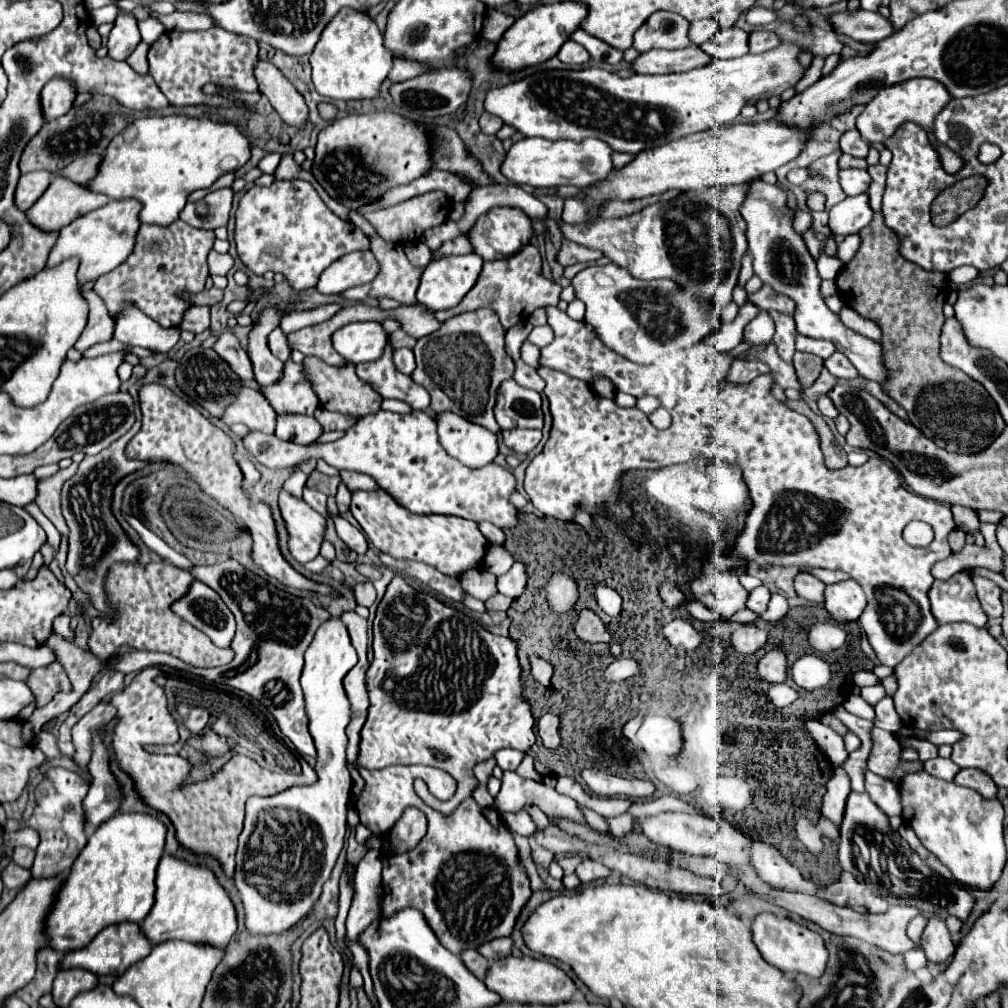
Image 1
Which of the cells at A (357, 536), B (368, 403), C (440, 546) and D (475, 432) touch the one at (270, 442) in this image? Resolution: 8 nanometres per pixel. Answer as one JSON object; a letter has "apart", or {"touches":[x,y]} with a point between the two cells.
{"A":"apart","B":{"touches":[369,414]},"C":{"touches":[424,514]},"D":{"touches":[453,456]}}

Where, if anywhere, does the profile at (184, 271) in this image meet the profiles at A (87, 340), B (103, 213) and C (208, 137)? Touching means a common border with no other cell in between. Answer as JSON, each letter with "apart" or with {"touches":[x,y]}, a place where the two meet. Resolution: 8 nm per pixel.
{"A":{"touches":[104,303]},"B":{"touches":[127,256]},"C":{"touches":[160,225]}}

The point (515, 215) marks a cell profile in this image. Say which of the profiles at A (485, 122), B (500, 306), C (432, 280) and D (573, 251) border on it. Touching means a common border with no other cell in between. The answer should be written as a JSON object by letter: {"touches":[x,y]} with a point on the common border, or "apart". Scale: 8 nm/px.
{"A":"apart","B":{"touches":[508,256]},"C":{"touches":[480,255]},"D":"apart"}

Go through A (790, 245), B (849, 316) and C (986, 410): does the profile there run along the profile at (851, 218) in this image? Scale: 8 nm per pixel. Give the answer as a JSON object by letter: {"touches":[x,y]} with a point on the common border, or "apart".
{"A":"apart","B":"apart","C":{"touches":[867,224]}}

